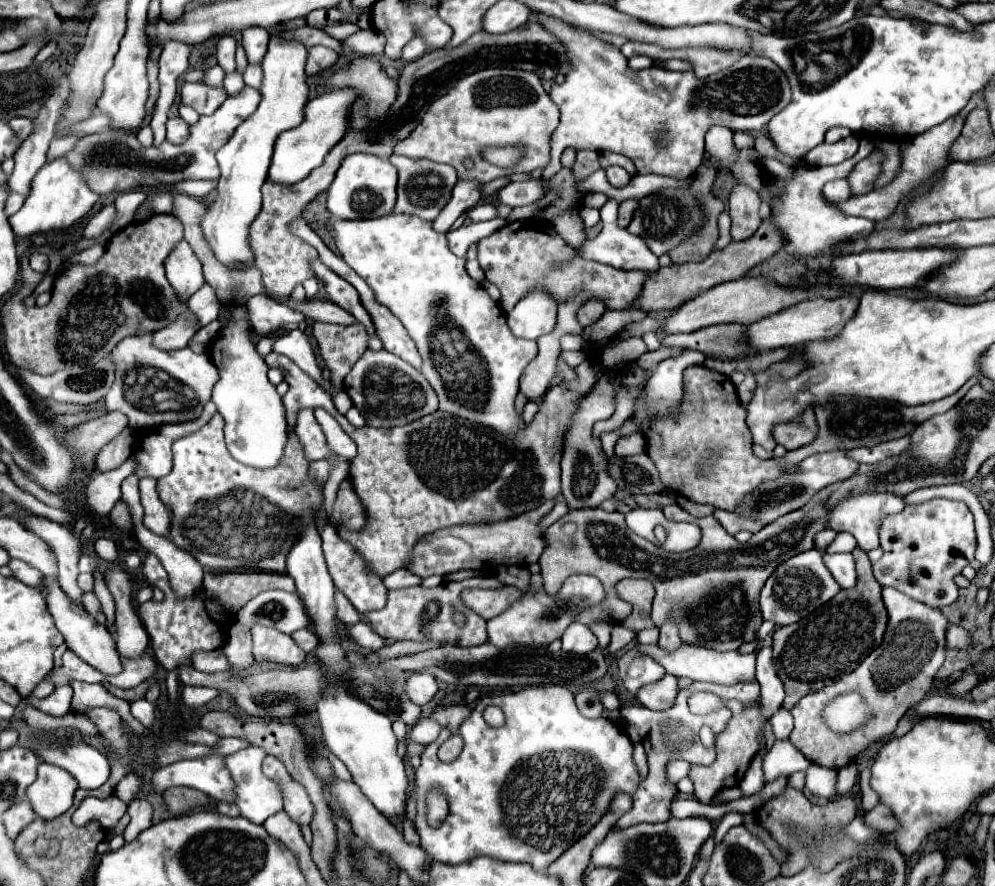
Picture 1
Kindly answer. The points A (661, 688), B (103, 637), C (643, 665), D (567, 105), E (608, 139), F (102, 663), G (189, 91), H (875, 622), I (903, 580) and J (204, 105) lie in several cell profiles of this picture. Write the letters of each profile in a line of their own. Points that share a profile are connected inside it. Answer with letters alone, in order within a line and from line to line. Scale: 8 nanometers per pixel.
A
B F
C
D E
G J
H
I

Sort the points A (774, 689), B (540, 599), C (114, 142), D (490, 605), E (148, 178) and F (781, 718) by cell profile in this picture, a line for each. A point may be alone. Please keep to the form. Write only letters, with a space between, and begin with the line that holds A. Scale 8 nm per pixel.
A
B
C E
D
F

